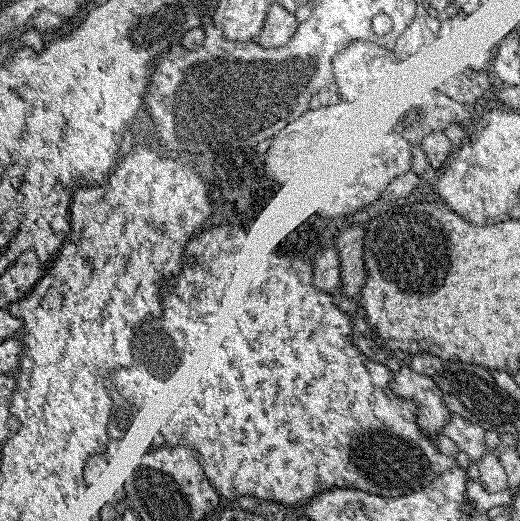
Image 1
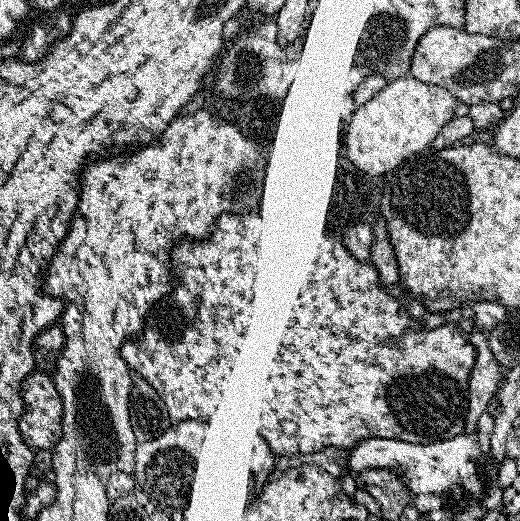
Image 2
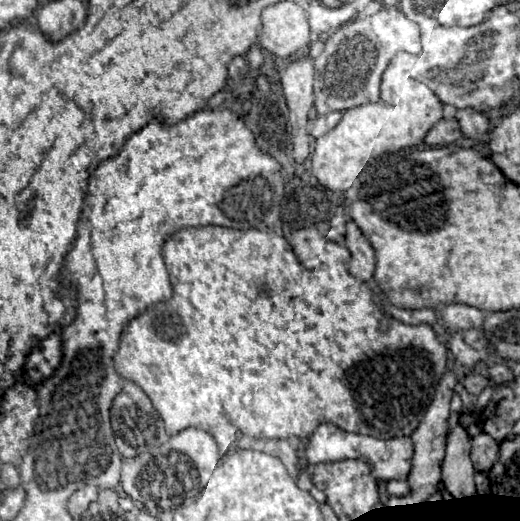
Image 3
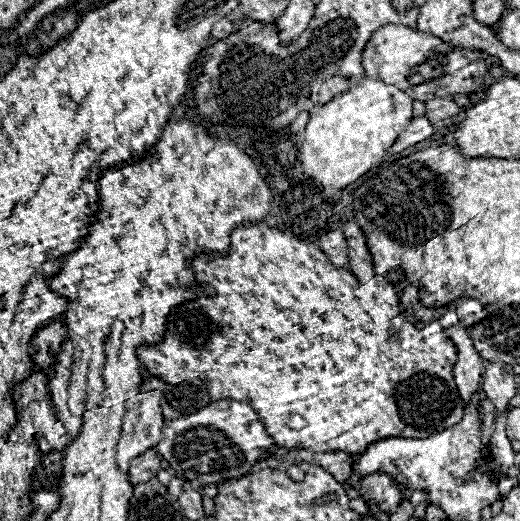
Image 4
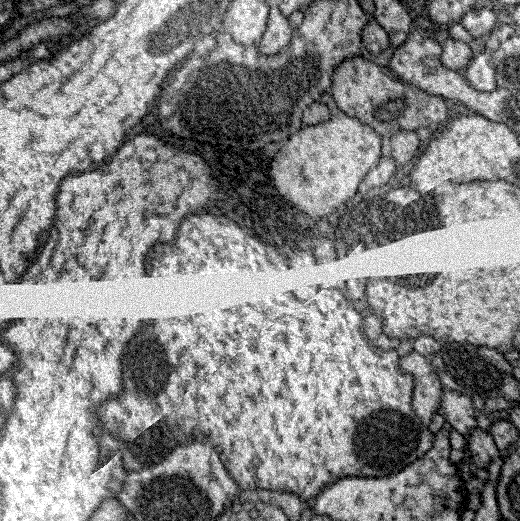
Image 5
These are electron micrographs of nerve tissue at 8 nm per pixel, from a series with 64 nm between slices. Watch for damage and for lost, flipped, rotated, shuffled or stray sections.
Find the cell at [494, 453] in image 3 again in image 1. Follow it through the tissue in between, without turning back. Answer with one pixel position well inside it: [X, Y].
[494, 476]

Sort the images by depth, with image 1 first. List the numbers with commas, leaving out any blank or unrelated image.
1, 5, 4, 2, 3

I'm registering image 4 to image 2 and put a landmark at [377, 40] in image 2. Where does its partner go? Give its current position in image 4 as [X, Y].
[335, 40]

